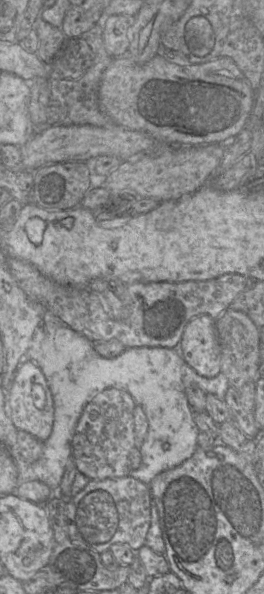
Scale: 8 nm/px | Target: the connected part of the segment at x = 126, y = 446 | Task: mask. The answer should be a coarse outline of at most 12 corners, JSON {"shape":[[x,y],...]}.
{"shape":[[109,388],[84,408],[72,441],[90,480],[128,476],[136,402]]}

